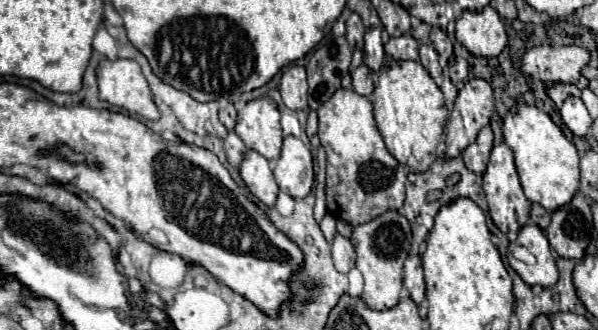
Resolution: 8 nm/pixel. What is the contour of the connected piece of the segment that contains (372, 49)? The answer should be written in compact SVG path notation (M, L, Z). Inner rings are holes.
M369 29L365 33L365 47L363 47L363 55L365 55L365 65L371 71L379 71L385 59L383 53L383 41L381 41L381 29Z

